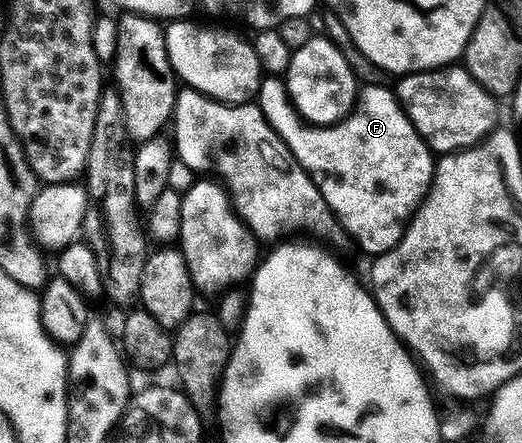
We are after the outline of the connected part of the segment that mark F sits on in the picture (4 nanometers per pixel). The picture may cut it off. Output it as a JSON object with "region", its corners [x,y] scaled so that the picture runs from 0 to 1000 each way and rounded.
{"region":[[[506,174],[498,181],[494,237],[510,264],[510,273],[533,300],[533,309],[556,336],[602,418],[617,436],[625,463],[636,474],[651,510],[676,540],[705,580],[739,571],[774,533],[774,519],[789,494],[789,483],[805,470],[805,456],[828,415],[828,395],[835,388],[831,343],[812,321],[774,253],[761,223],[757,203],[745,196],[688,199],[680,235],[657,269],[626,282],[586,278],[567,251],[559,223],[552,214],[552,190],[536,174]]]}

